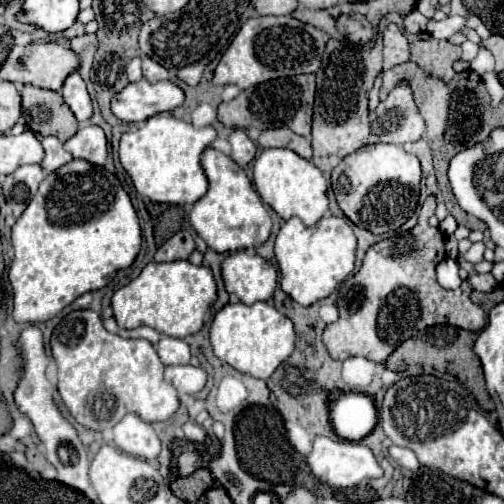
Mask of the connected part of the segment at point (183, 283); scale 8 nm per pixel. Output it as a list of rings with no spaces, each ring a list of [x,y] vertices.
[[[186,259],[172,263],[148,263],[142,273],[112,295],[114,317],[120,327],[154,327],[170,337],[188,337],[202,329],[202,317],[216,299],[216,283],[210,267],[196,267]]]

